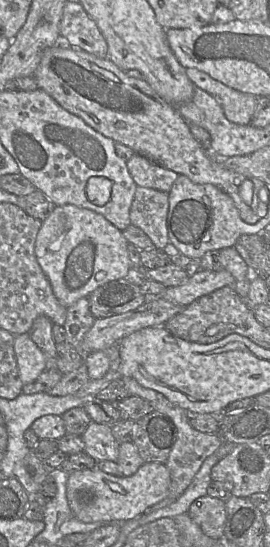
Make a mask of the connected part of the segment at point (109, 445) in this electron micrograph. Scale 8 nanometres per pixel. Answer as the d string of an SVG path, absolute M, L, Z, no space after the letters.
M91 421L80 437L84 442L84 452L97 462L117 462L119 443L113 436L112 426Z

